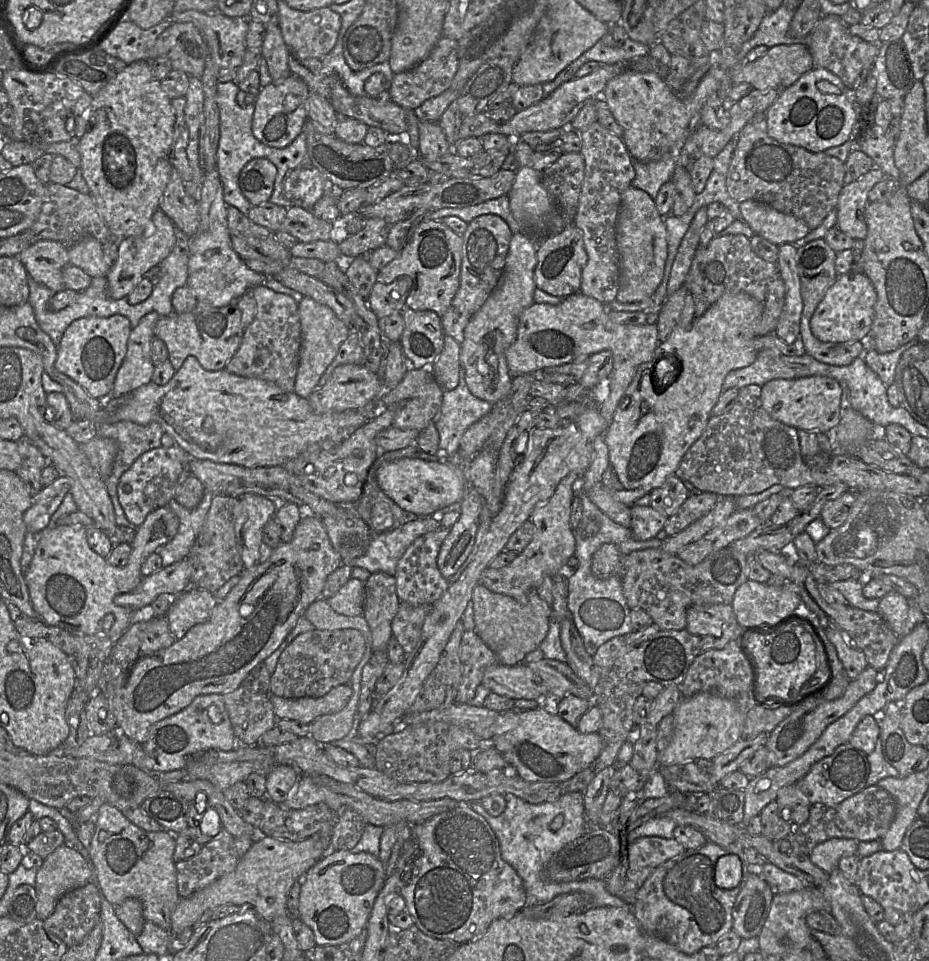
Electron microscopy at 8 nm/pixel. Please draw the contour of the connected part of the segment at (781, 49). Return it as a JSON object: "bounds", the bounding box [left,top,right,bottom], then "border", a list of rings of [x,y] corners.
{"bounds":[728,44,813,91],"border":[[[804,44],[778,45],[754,62],[742,62],[728,73],[734,85],[749,83],[755,90],[783,91],[812,70],[813,59]]]}

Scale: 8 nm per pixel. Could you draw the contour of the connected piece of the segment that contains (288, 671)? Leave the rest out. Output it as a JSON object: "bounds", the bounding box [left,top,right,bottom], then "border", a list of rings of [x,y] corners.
{"bounds":[269,629,366,699],"border":[[[356,629],[313,630],[298,635],[281,653],[270,676],[269,693],[286,699],[319,698],[339,685],[347,685],[366,650],[365,640]]]}

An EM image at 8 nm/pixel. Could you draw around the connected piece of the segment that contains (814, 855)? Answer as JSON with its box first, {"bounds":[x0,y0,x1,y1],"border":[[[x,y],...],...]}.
{"bounds":[809,839,858,874],"border":[[[829,839],[815,846],[809,858],[815,866],[830,874],[838,868],[842,857],[856,855],[858,843],[854,839]]]}

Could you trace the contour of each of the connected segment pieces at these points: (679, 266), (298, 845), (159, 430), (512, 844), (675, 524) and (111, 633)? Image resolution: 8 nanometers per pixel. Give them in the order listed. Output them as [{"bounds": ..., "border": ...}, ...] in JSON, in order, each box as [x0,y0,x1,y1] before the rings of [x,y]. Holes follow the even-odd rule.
[{"bounds":[666,207,708,299],"border":[[[707,207],[700,208],[685,233],[678,248],[675,260],[672,265],[667,285],[666,299],[676,292],[682,285],[691,267],[693,257],[699,248],[700,235],[708,222]]]},{"bounds":[171,830,330,938],"border":[[[320,830],[302,841],[281,840],[269,836],[258,836],[249,850],[238,860],[236,868],[207,887],[189,897],[180,898],[171,915],[171,938],[187,928],[193,927],[209,909],[220,905],[250,906],[259,917],[271,923],[277,916],[287,915],[287,894],[297,879],[330,851],[329,831]]]},{"bounds":[98,421,164,526],"border":[[[121,421],[100,423],[98,425],[98,436],[114,439],[118,444],[118,452],[111,474],[105,480],[105,486],[113,504],[118,526],[132,526],[118,499],[117,486],[119,479],[140,455],[151,449],[162,447],[161,437],[163,434],[164,430],[157,422],[140,425],[130,421]]]},{"bounds":[469,791,633,911],"border":[[[578,791],[562,793],[555,802],[544,802],[531,804],[512,794],[504,795],[506,808],[497,817],[489,815],[481,806],[479,801],[469,802],[473,811],[481,815],[491,826],[496,834],[501,855],[504,861],[511,865],[523,881],[523,885],[528,896],[529,903],[546,903],[562,893],[581,892],[591,897],[592,907],[612,906],[633,911],[633,905],[629,905],[621,898],[611,894],[606,888],[606,880],[602,878],[587,878],[580,881],[546,884],[541,879],[541,871],[549,859],[565,847],[576,840],[587,830],[587,820],[585,815],[583,794]],[[561,815],[563,817],[562,826],[553,831],[551,823],[553,819]]]},{"bounds":[664,492,718,536],"border":[[[712,492],[690,493],[678,510],[667,518],[664,530],[668,536],[674,536],[691,523],[707,514],[718,500]]]},{"bounds":[25,506,179,642],"border":[[[168,506],[150,512],[136,528],[128,563],[124,567],[116,567],[90,548],[84,526],[50,525],[38,536],[33,558],[25,573],[38,618],[49,626],[63,628],[74,635],[105,634],[116,642],[143,612],[117,606],[114,597],[138,587],[143,578],[142,564],[149,555],[174,538],[178,527],[179,519]],[[108,614],[114,616],[114,622],[110,628],[105,628],[103,620]]]}]

